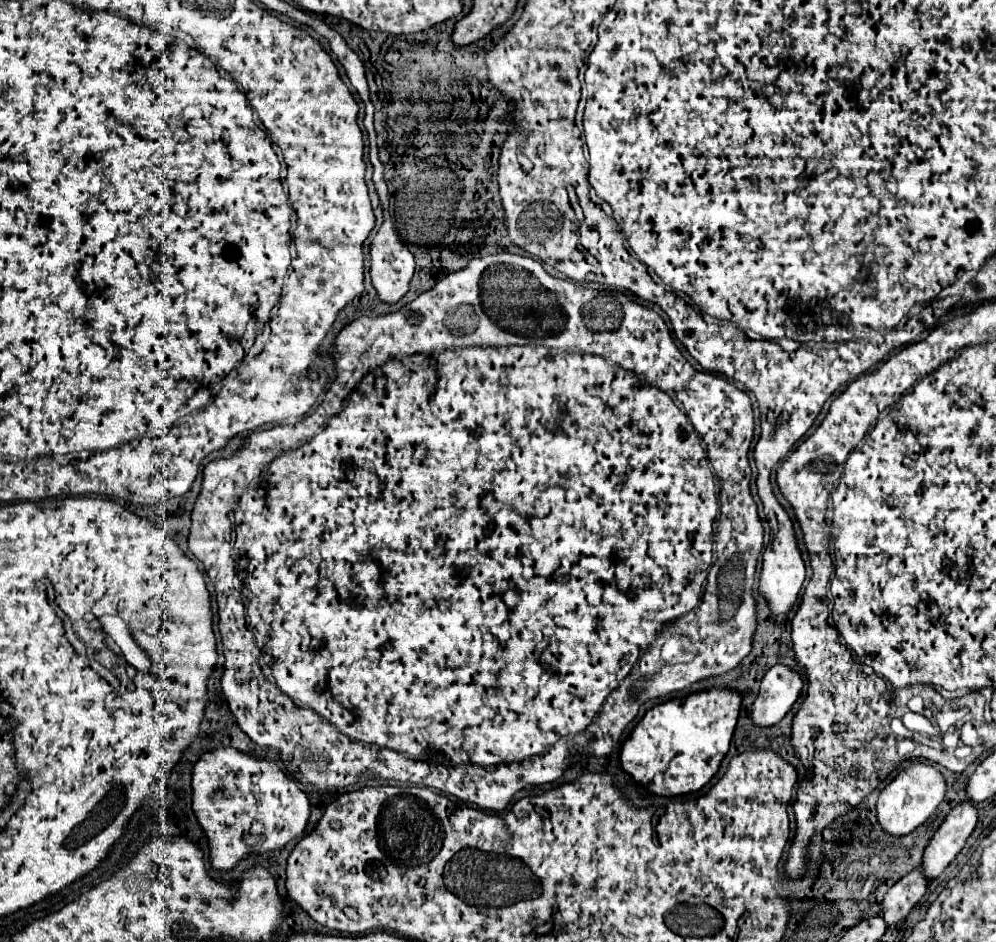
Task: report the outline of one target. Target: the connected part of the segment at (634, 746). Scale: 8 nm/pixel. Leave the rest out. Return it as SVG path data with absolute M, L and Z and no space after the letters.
M708 688L684 698L672 698L668 702L656 704L644 714L622 746L620 764L624 772L634 776L640 786L646 786L650 792L660 796L678 796L700 790L718 772L718 766L730 748L730 738L736 728L740 706L742 694L734 688Z

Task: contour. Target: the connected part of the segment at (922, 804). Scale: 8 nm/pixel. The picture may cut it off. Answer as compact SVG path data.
M916 762L910 764L906 770L898 772L888 786L884 786L880 790L878 796L878 804L876 804L876 814L878 814L878 822L880 826L894 834L894 836L902 836L902 834L910 834L914 828L918 828L920 824L924 824L938 808L938 804L944 800L946 796L946 778L934 768L928 766L924 762Z

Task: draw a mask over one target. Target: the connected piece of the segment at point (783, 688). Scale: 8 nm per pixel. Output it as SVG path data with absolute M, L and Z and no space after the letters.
M772 666L760 684L760 694L752 704L752 722L758 726L772 726L784 718L802 692L802 676L790 666Z

